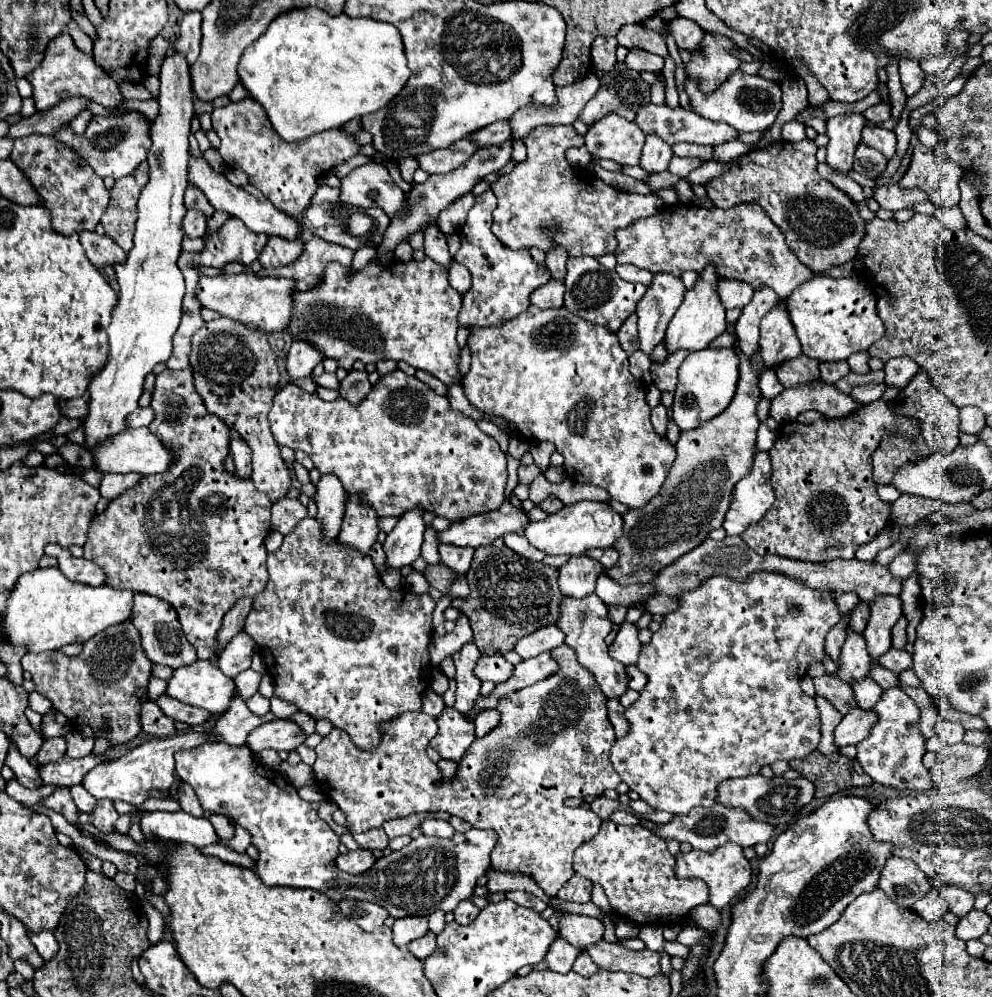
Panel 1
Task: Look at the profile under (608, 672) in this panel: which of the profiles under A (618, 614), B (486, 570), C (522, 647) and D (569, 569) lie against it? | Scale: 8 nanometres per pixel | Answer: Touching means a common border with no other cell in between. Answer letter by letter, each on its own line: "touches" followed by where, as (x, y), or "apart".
A: touches (608, 618)
B: touches (560, 610)
C: touches (561, 631)
D: touches (579, 598)

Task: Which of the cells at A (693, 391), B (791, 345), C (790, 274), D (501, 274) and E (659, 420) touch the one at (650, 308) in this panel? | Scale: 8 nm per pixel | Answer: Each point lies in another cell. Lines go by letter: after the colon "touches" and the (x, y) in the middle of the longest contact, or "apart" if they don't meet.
A: apart
B: apart
C: touches (667, 274)
D: apart
E: apart

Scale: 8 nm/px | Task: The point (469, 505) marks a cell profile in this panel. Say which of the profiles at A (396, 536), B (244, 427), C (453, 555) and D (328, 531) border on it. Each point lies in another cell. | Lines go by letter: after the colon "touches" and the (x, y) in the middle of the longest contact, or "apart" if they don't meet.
A: touches (412, 509)
B: touches (269, 420)
C: apart
D: touches (338, 482)

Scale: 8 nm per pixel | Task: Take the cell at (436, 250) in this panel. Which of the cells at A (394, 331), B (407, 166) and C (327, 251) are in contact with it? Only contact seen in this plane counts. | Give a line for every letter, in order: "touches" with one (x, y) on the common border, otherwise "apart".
A: touches (437, 262)
B: apart
C: apart

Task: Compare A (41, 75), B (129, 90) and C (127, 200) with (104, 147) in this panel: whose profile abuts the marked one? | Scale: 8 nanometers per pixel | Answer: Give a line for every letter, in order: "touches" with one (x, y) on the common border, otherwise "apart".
A: touches (123, 114)
B: apart
C: touches (132, 172)

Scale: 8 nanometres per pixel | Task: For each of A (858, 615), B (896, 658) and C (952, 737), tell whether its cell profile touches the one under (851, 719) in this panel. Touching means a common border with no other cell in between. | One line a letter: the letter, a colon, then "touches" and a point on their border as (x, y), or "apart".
A: apart
B: apart
C: apart

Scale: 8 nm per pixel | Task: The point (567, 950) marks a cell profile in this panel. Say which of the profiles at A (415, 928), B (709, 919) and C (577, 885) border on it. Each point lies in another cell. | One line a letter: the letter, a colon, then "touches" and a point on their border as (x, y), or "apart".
A: apart
B: apart
C: apart

